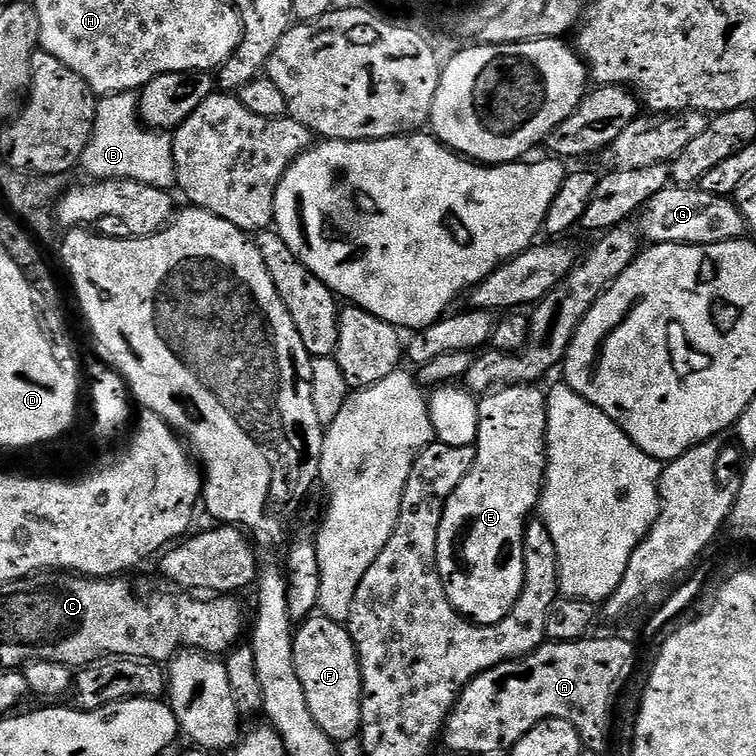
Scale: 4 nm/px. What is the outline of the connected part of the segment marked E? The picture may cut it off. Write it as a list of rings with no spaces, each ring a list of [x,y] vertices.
[[[519,384],[513,388],[504,388],[501,392],[485,395],[479,401],[480,425],[476,435],[476,461],[466,474],[466,478],[456,488],[456,492],[446,502],[442,522],[438,530],[438,546],[436,547],[436,568],[444,583],[444,595],[456,608],[460,615],[471,620],[473,624],[487,626],[502,622],[514,610],[521,594],[524,593],[524,530],[539,509],[540,498],[544,494],[544,472],[548,469],[548,401],[543,387],[531,384]]]

